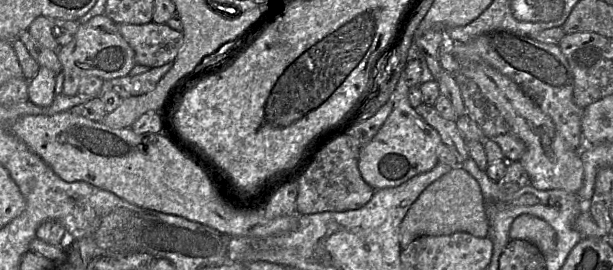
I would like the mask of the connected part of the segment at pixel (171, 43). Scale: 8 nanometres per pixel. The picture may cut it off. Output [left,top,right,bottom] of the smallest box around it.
[118,24,183,67]

